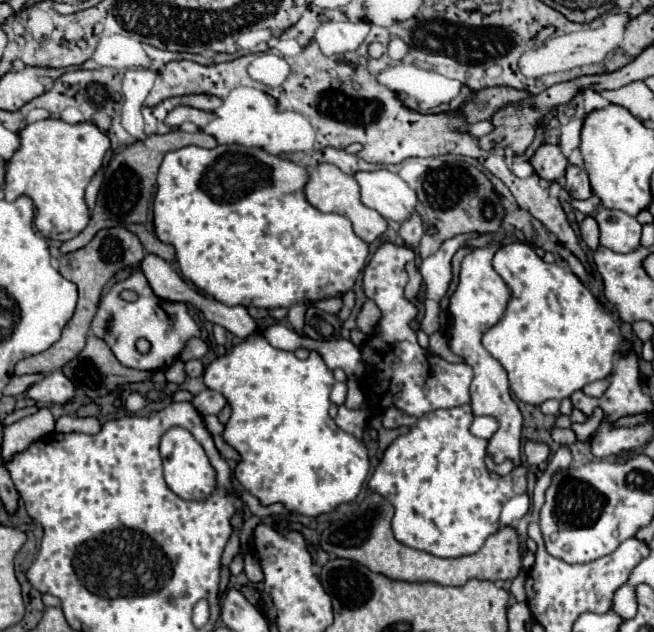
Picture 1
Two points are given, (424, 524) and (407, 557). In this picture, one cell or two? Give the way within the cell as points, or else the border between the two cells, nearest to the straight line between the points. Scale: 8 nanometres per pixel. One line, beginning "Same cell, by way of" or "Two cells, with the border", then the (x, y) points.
Two cells, with the border (392, 527), (393, 535), (398, 542), (406, 544), (410, 548), (429, 552), (439, 557)

